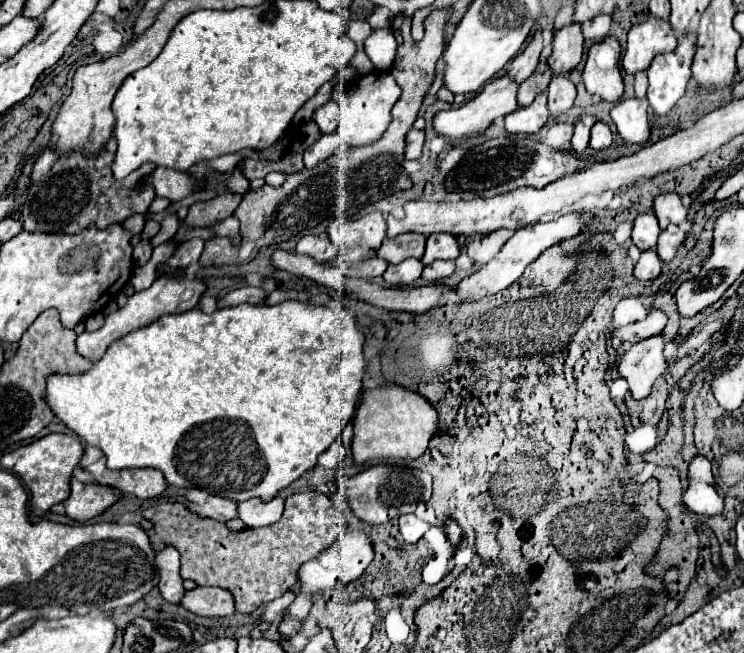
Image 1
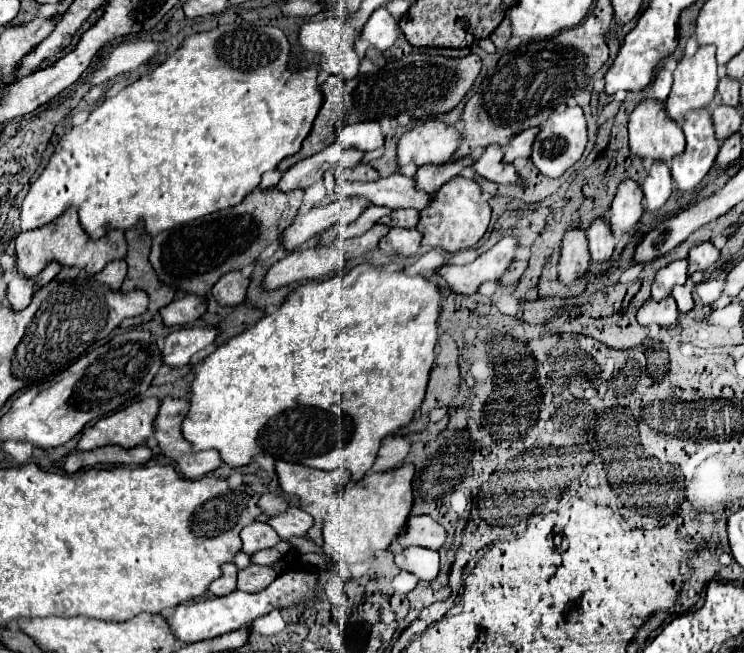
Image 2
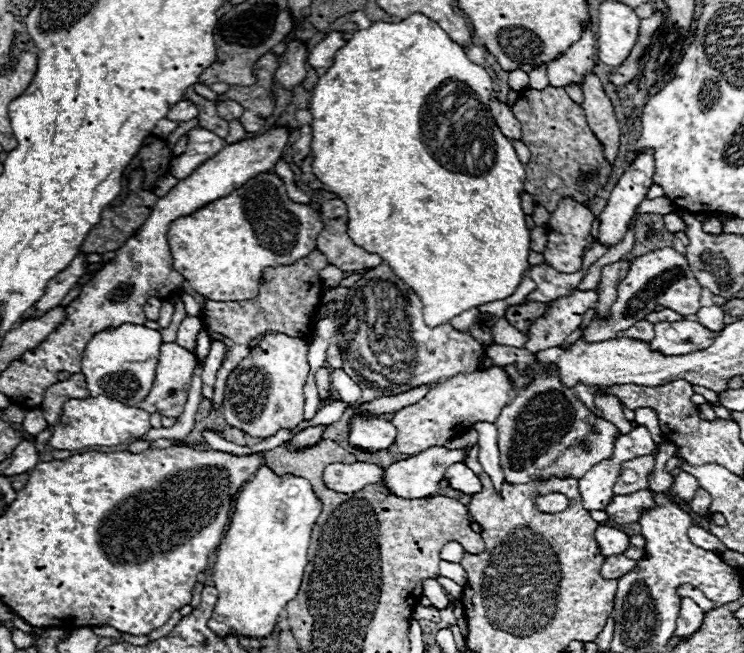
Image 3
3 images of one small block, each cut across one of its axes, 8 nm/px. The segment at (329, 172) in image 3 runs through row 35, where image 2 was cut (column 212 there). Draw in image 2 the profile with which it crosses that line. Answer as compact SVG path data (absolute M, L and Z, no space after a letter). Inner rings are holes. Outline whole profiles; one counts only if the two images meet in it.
M370 260L352 268L348 274L334 276L330 280L314 280L308 284L300 284L298 288L294 288L288 294L286 302L280 304L278 310L274 310L272 314L258 320L254 328L250 328L250 330L230 338L228 342L220 344L210 356L206 356L204 360L200 360L196 364L194 380L192 380L190 412L182 424L184 438L194 444L194 450L206 450L206 448L220 450L222 460L232 468L248 464L256 454L260 454L264 450L264 452L272 454L274 458L300 462L300 464L320 468L320 470L346 468L346 470L350 470L352 480L358 482L372 468L382 438L388 436L390 432L406 426L412 420L414 410L424 400L428 374L430 374L430 368L434 364L434 348L438 342L440 302L442 302L442 290L434 282L430 282L428 278L424 278L420 274L408 276L402 270L388 272L388 270L374 266Z

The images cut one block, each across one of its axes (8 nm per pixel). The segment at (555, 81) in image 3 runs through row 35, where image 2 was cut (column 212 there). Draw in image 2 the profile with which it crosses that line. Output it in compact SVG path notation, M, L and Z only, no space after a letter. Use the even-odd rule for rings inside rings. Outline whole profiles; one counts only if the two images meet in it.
M224 564L222 566L222 576L218 580L214 580L208 590L214 596L226 596L226 594L230 594L230 592L236 590L236 580L238 580L236 576L238 576L236 564Z

